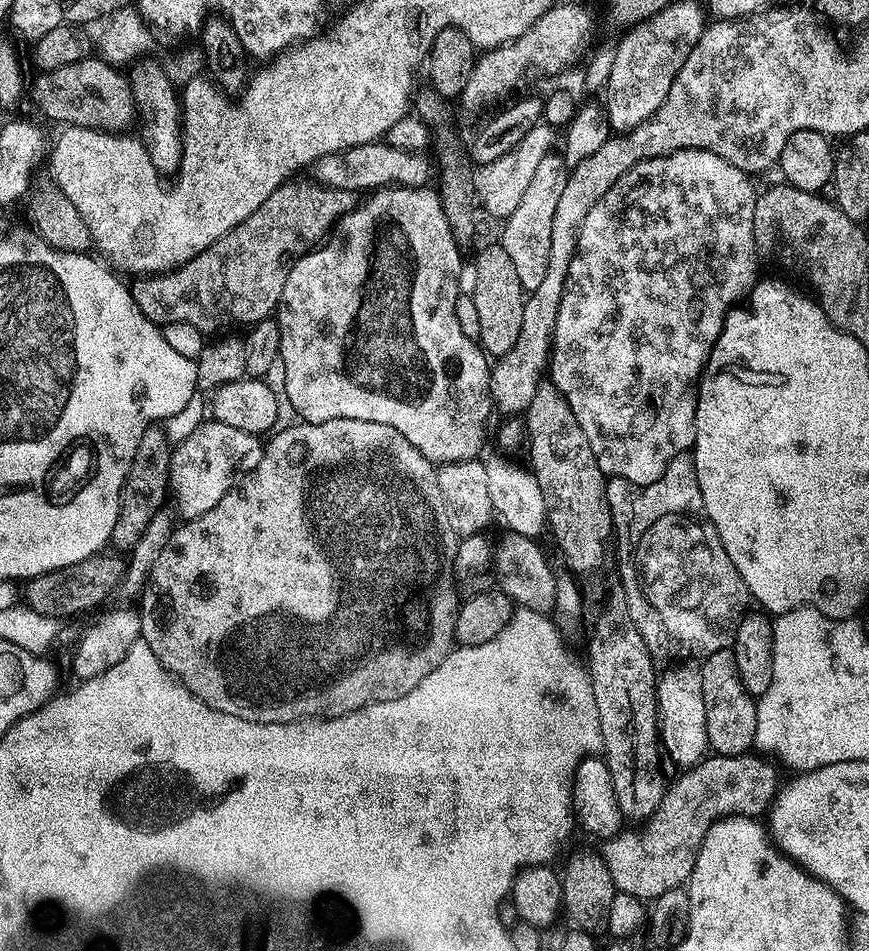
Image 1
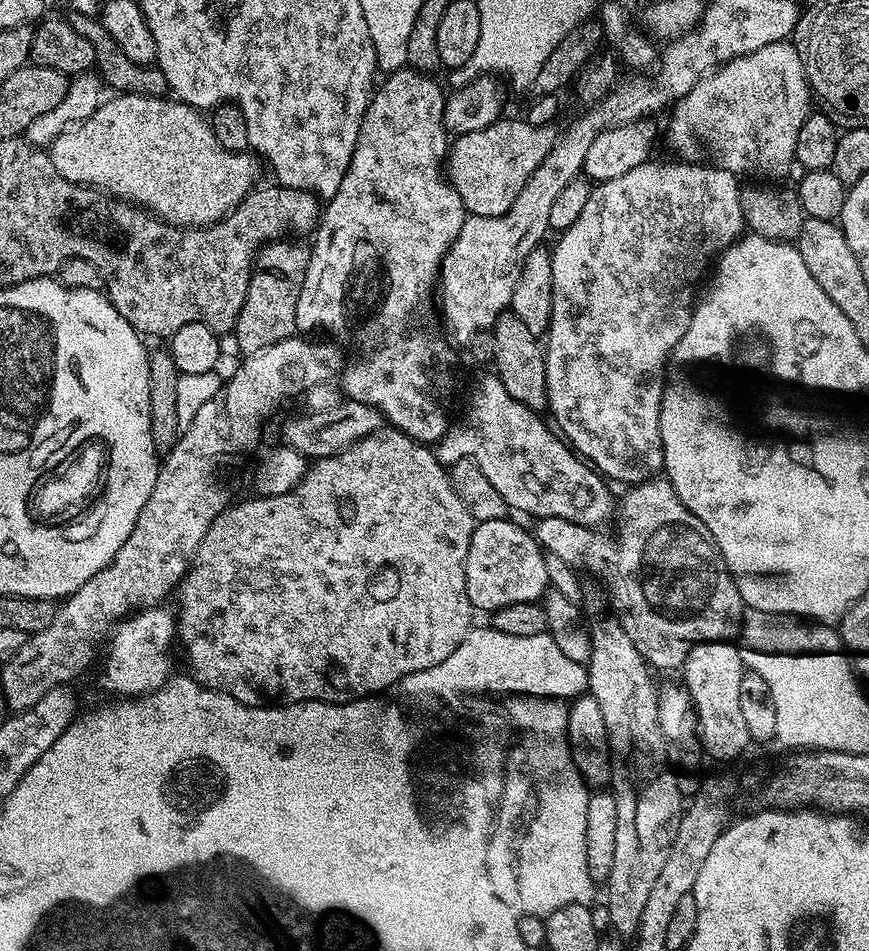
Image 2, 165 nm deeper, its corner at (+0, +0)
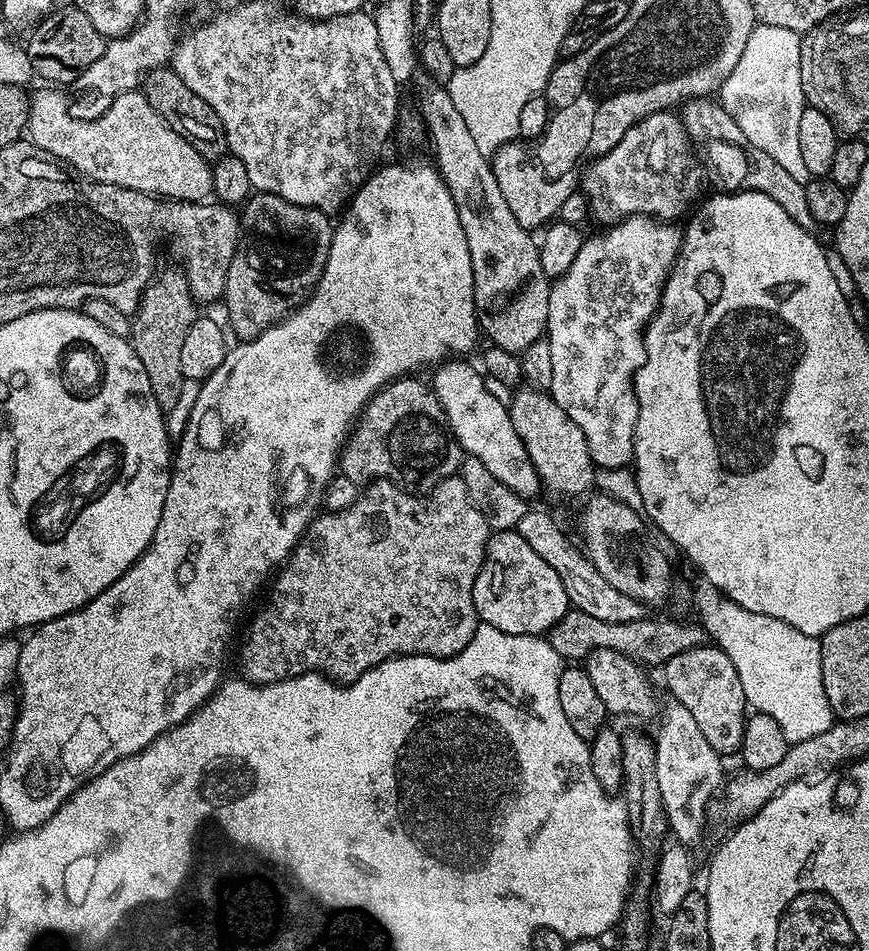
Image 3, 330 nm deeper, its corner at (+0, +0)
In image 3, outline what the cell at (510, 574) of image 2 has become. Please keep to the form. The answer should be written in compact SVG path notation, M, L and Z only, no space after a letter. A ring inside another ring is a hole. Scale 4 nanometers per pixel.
M492 532L474 582L474 606L483 623L506 634L544 636L568 612L570 601L561 578L521 532Z

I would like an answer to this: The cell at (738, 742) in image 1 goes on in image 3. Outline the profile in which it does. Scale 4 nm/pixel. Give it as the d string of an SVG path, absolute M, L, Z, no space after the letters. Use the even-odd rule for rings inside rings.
M705 646L674 654L674 658L662 665L662 672L671 699L690 710L691 717L714 750L721 754L739 753L744 737L746 701L742 694L742 682L738 682L738 670L734 670L734 662L726 658L723 650Z

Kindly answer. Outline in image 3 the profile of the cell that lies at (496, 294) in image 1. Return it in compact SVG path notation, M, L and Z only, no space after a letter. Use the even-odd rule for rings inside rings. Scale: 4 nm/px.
M524 386L516 394L512 402L510 400L509 416L514 430L525 444L534 470L540 476L541 485L556 496L582 495L591 486L594 473L592 455L582 430L574 426L570 414L566 414L566 410L562 410L547 391Z

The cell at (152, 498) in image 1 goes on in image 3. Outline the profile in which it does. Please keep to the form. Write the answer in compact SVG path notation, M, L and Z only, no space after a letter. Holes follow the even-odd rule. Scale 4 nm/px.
M173 268L165 272L157 271L153 275L152 282L142 294L140 305L131 317L130 343L136 351L138 362L142 362L142 370L146 370L146 378L150 378L150 390L154 390L160 411L165 414L174 410L182 394L185 381L181 361L182 341L186 338L186 330L190 330L190 326L198 319L198 305L190 294L188 280L183 271Z

